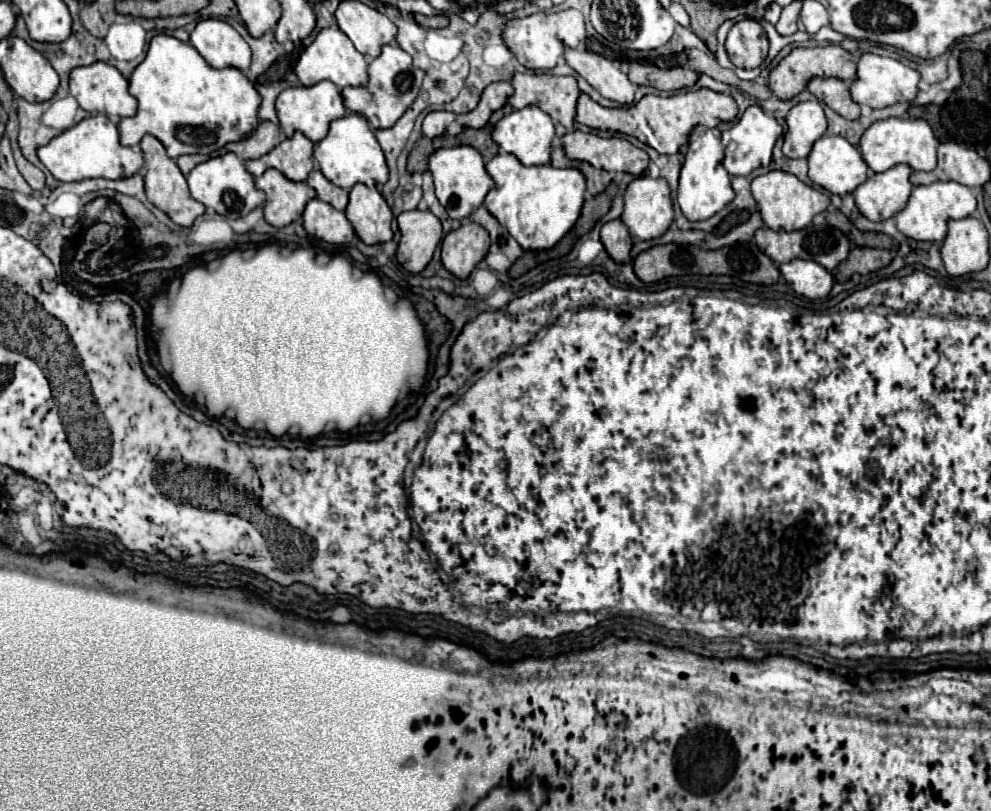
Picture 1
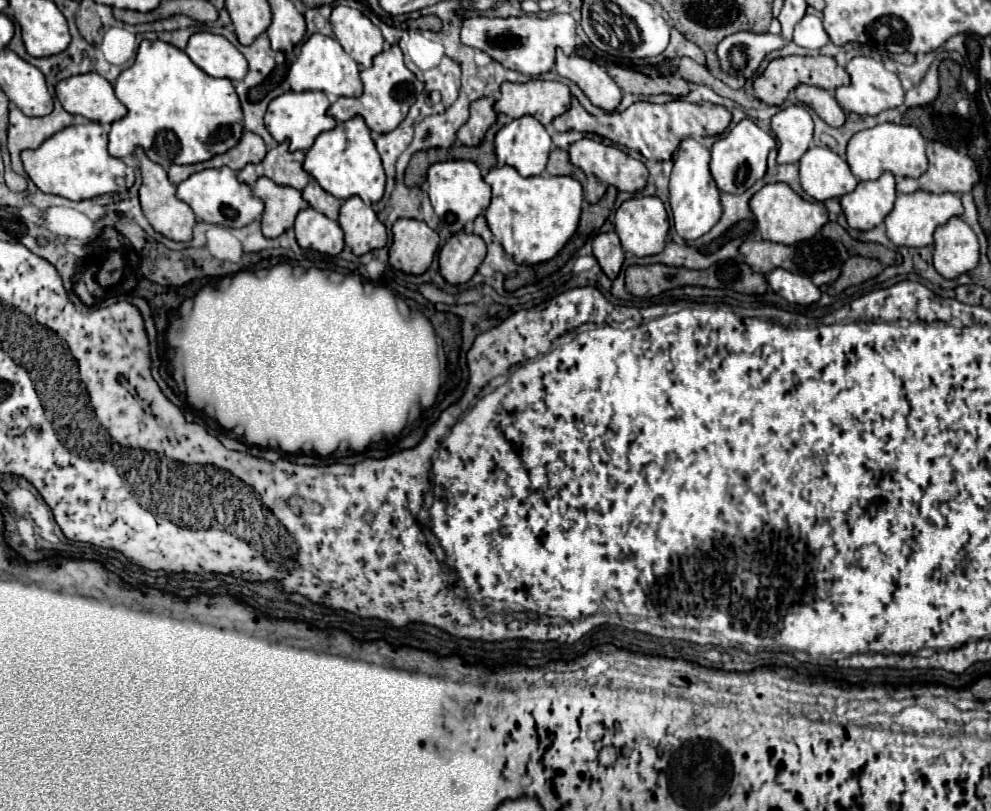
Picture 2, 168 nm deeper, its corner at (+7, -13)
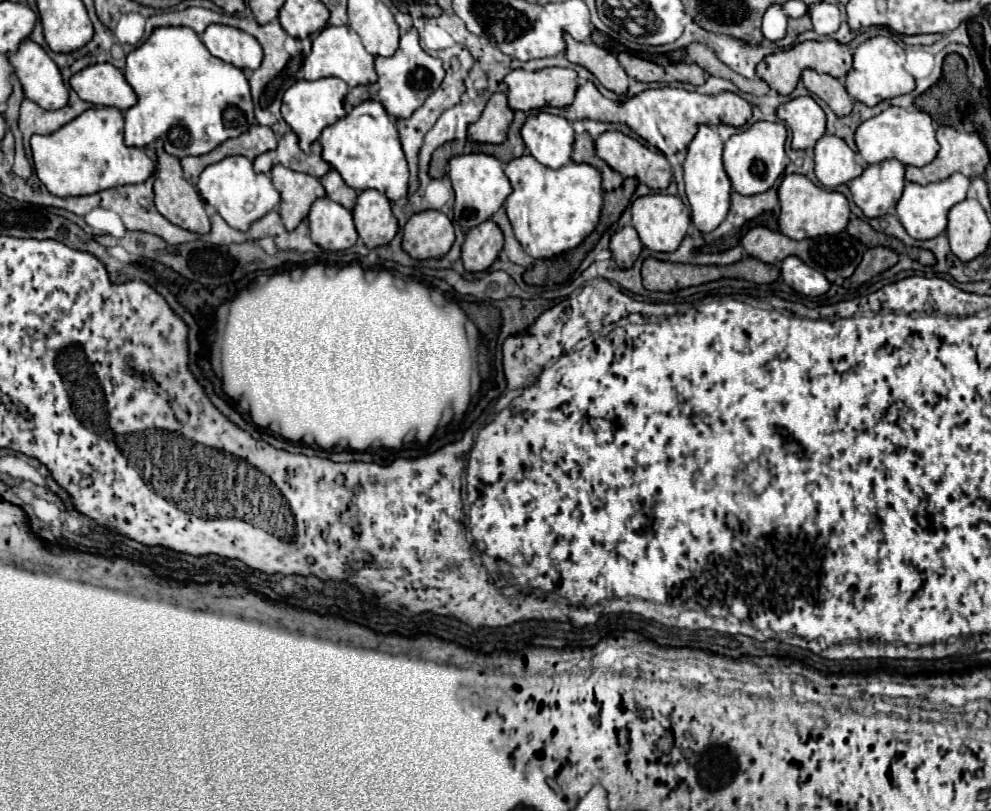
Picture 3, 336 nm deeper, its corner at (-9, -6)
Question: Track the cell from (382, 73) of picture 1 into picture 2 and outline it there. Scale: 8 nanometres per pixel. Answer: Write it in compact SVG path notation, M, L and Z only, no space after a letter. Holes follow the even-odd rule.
M392 44L384 52L380 52L374 58L374 64L370 68L360 70L360 76L362 76L362 82L364 82L362 96L358 96L358 98L338 98L330 106L328 112L336 120L348 120L348 118L360 114L366 120L366 124L372 132L376 132L376 134L392 132L406 118L410 106L416 100L416 76L404 66L400 46Z

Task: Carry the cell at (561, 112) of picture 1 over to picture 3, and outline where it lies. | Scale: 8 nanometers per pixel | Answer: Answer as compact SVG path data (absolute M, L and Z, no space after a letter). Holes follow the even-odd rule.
M548 67L540 71L524 71L524 69L514 69L510 71L504 81L508 85L508 105L510 109L520 109L524 113L532 109L542 109L542 107L568 107L574 101L576 89L578 89L578 73L574 69L562 69L562 67Z

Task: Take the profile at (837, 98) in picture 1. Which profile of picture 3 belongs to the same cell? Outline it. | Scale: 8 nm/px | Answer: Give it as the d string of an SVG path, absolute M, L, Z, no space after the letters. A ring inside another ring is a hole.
M806 69L802 73L802 81L806 85L806 89L814 95L818 95L824 103L828 103L828 107L838 115L850 115L852 111L852 99L850 95L846 93L846 87L834 79L832 75L824 75L824 73L818 73L818 71L812 71L812 69Z

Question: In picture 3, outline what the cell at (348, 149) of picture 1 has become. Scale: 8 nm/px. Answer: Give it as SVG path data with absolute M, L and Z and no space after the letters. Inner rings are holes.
M376 101L360 103L344 119L326 127L318 141L322 145L322 159L328 161L342 175L348 187L356 191L376 189L384 193L390 201L406 197L408 165L404 153L400 151L396 125L384 111L382 103Z

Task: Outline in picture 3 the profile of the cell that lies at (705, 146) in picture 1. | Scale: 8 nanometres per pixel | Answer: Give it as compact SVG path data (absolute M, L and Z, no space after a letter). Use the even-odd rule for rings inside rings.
M700 125L696 137L690 143L688 157L684 161L685 192L692 209L692 221L696 229L702 233L714 231L726 219L730 211L732 183L722 165L722 147L724 147L724 141L716 133L716 129L710 125Z

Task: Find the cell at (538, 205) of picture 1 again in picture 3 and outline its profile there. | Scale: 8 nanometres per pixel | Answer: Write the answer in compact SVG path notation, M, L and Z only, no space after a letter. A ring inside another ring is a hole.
M522 155L522 157L506 163L504 173L510 179L512 189L514 189L510 193L510 197L506 199L506 213L508 213L508 219L512 223L518 243L522 245L522 249L528 255L532 255L536 259L548 259L548 257L560 255L564 251L578 247L594 231L594 227L600 219L600 207L602 207L602 185L600 185L602 177L592 165L568 163L560 169L550 169L550 167L540 165L530 155Z

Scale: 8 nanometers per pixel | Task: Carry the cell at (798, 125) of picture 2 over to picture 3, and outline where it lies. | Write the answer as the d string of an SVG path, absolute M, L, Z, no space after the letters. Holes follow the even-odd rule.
M810 95L780 105L778 117L792 133L792 149L814 149L826 133L826 115Z

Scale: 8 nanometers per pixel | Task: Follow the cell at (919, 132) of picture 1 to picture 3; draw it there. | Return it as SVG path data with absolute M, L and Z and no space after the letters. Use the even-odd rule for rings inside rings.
M890 107L888 111L868 119L868 123L860 125L860 131L856 131L856 145L858 153L868 165L882 163L886 159L898 159L904 165L924 167L936 159L940 145L936 141L936 129L932 125L932 119L928 113L922 111L906 111L900 107Z

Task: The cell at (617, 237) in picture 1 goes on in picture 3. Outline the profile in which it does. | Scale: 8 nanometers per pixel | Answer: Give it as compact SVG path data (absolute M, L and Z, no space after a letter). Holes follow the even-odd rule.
M624 227L610 239L612 259L620 269L630 269L642 251L642 243L634 227Z

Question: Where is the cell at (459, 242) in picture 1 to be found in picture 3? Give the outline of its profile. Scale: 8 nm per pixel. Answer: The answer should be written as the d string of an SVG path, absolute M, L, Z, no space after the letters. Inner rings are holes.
M484 221L466 233L462 245L462 263L470 273L486 271L502 251L504 237L494 221Z

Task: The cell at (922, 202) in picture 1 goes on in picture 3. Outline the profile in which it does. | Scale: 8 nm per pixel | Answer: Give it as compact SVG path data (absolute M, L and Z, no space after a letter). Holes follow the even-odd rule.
M952 175L952 179L944 179L940 183L928 183L928 185L918 185L918 183L906 183L904 193L900 201L896 203L896 213L906 229L906 233L918 241L922 239L934 239L946 231L948 225L948 211L966 199L970 187L970 179L964 175Z

